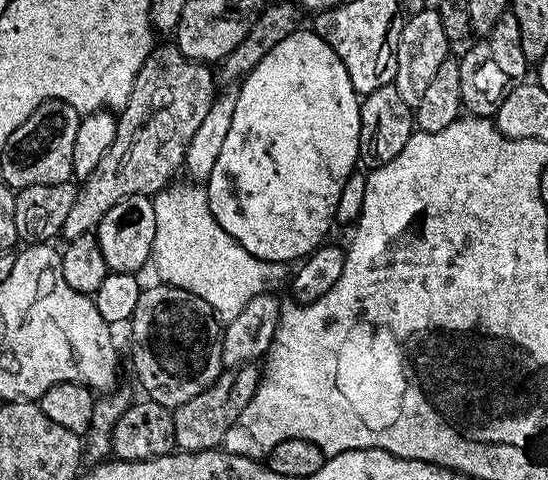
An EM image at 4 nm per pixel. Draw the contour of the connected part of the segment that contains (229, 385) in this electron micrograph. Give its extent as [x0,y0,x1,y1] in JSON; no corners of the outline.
[173,363,261,451]

